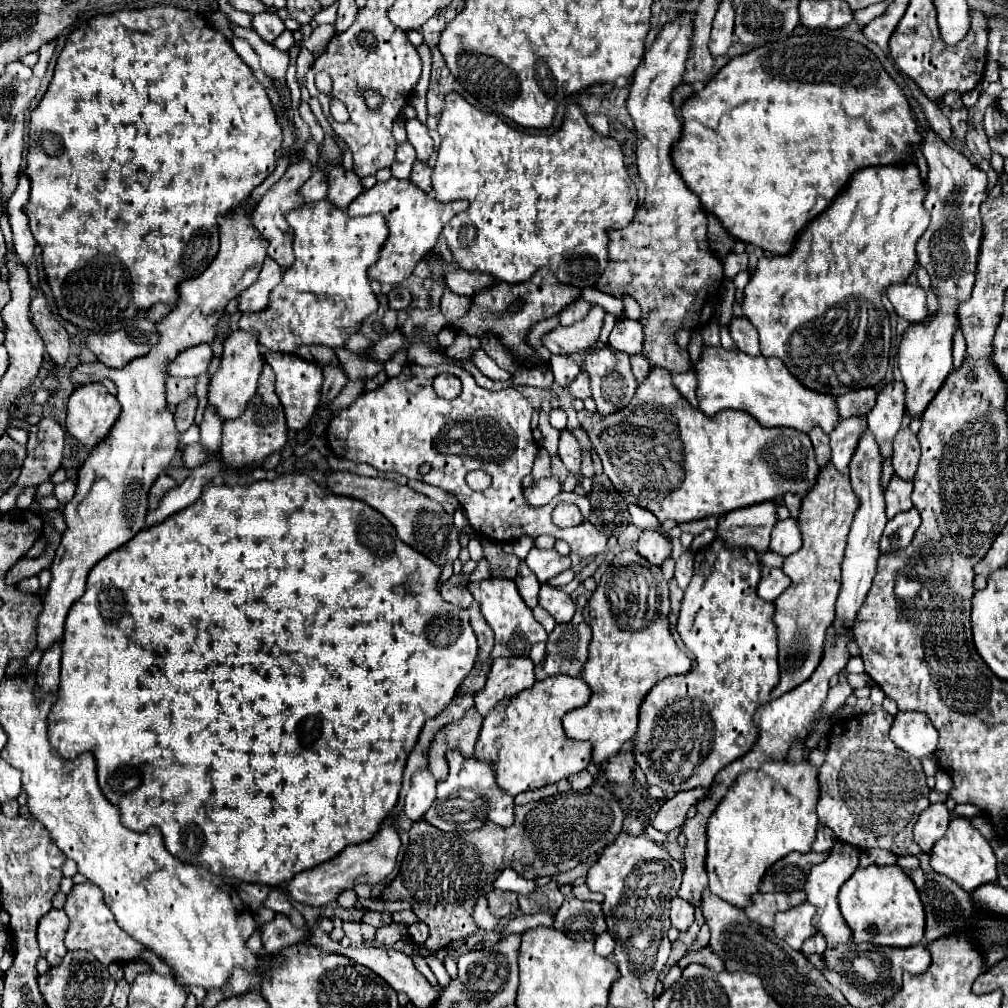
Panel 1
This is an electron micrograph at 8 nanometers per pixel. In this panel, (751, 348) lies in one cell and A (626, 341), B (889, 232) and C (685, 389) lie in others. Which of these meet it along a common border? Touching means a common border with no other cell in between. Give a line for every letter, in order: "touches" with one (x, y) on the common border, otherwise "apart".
A: apart
B: touches (757, 333)
C: apart

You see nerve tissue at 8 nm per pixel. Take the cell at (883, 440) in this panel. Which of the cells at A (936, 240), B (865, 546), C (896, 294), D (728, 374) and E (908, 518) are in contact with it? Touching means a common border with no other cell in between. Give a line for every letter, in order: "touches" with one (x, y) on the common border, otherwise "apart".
A: touches (904, 394)
B: touches (876, 442)
C: apart
D: apart
E: apart

